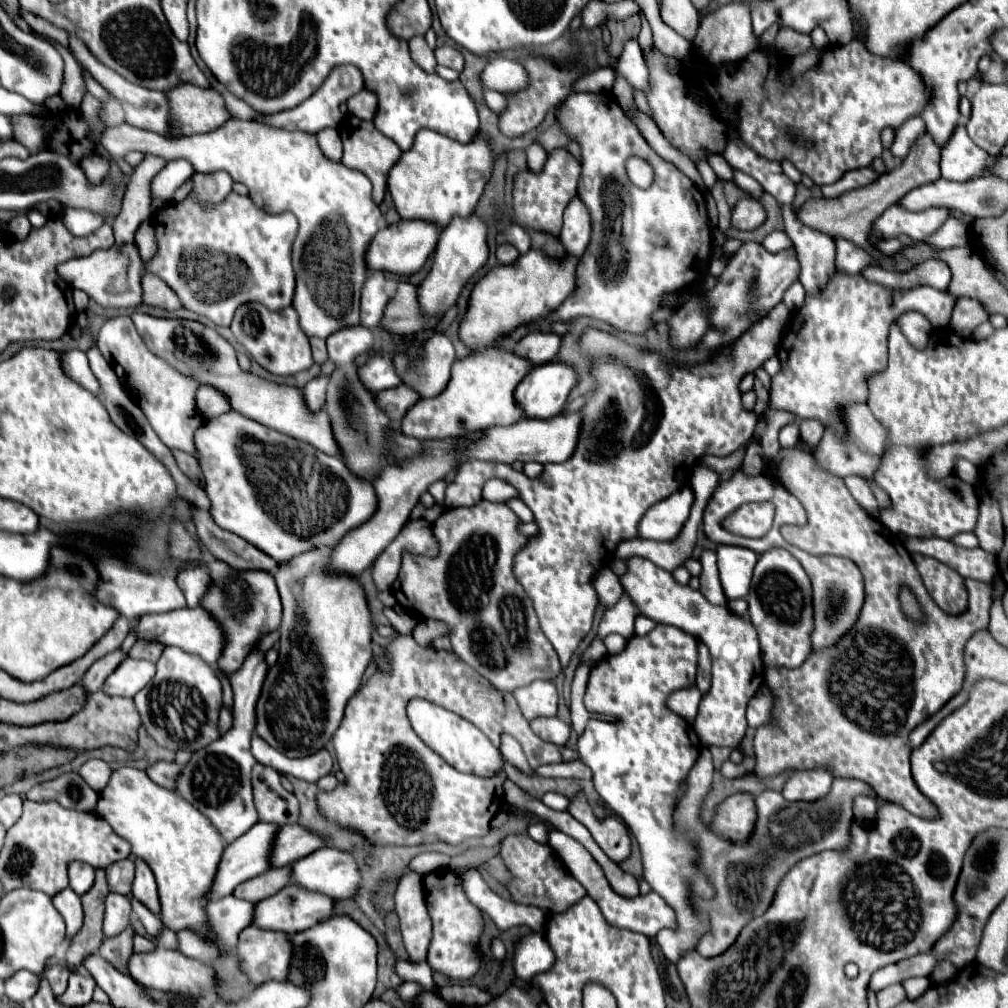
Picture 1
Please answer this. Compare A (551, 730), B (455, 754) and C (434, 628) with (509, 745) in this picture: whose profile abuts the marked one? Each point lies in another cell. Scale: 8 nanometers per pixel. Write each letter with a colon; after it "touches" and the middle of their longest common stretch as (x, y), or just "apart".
A: apart
B: touches (501, 754)
C: apart

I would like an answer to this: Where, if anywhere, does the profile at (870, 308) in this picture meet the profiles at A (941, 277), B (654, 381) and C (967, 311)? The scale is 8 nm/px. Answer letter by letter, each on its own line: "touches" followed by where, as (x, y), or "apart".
A: touches (901, 289)
B: touches (780, 341)
C: touches (952, 311)

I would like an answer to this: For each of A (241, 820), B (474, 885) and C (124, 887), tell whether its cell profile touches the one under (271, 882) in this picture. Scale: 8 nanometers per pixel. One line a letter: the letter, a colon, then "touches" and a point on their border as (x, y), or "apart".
A: apart
B: apart
C: apart

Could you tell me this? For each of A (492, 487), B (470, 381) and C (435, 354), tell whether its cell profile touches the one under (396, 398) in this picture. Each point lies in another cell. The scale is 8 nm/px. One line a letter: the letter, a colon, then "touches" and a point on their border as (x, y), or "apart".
A: apart
B: touches (406, 413)
C: touches (411, 389)

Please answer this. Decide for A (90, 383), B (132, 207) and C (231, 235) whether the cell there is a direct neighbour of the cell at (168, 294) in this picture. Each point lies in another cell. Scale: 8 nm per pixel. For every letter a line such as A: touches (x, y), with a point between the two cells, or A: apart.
A: apart
B: apart
C: touches (168, 286)

